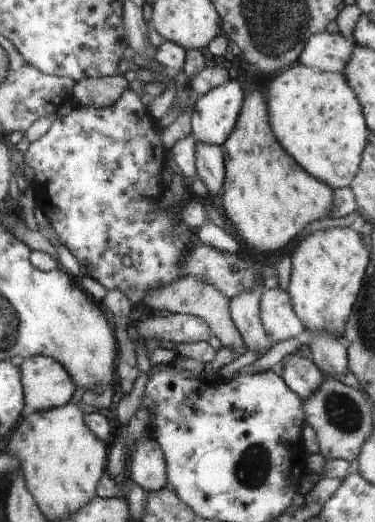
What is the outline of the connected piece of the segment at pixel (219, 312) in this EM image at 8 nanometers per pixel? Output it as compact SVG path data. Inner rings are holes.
M180 276L174 281L157 288L150 288L141 303L152 309L161 309L175 314L190 314L201 317L212 330L214 336L220 339L222 348L228 348L235 356L243 356L247 352L244 340L232 321L229 310L229 299L222 295L212 284L207 284L192 276Z

